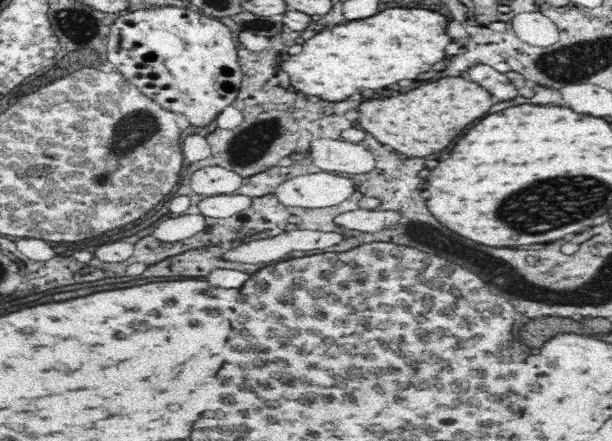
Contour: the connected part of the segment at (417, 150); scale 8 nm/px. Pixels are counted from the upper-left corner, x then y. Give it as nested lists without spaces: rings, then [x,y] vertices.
[[[442,77],[438,81],[420,85],[408,93],[390,99],[372,99],[358,107],[359,128],[368,132],[384,145],[408,155],[426,157],[448,147],[470,123],[482,117],[496,97],[478,83],[466,81],[464,77]]]

